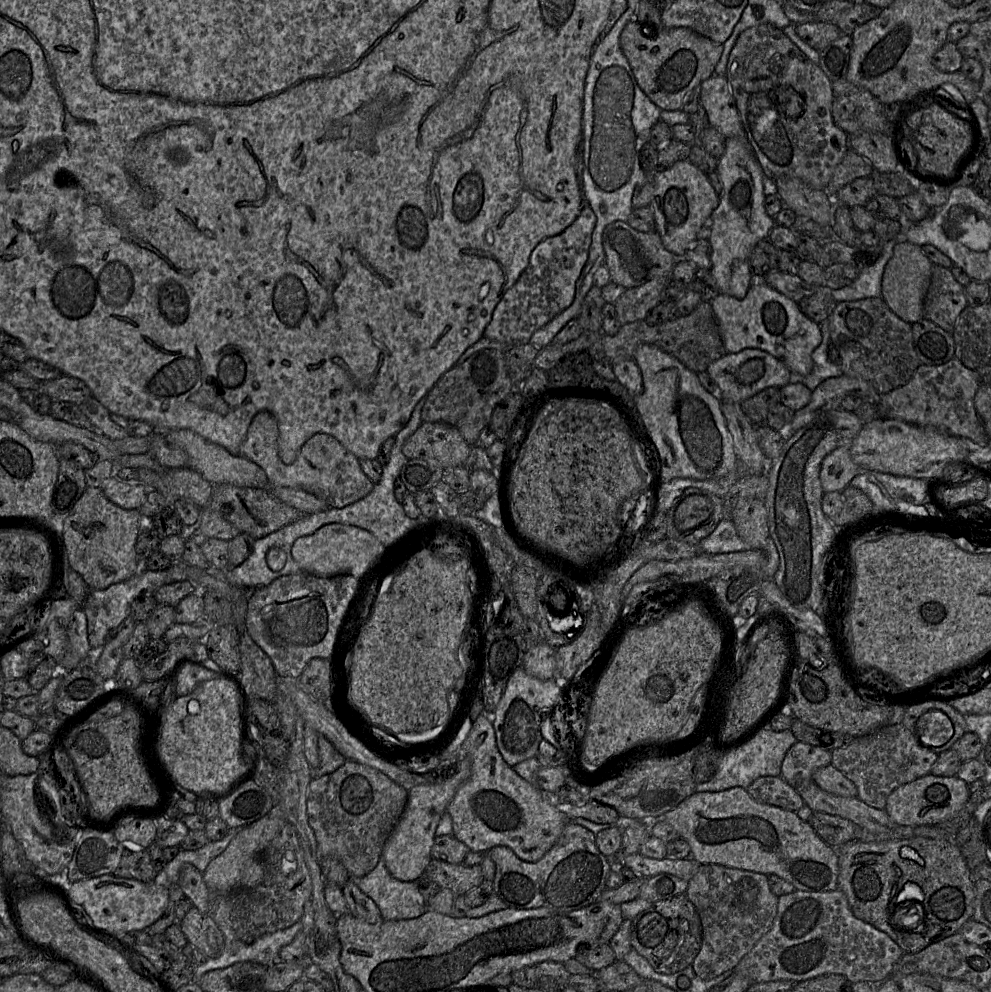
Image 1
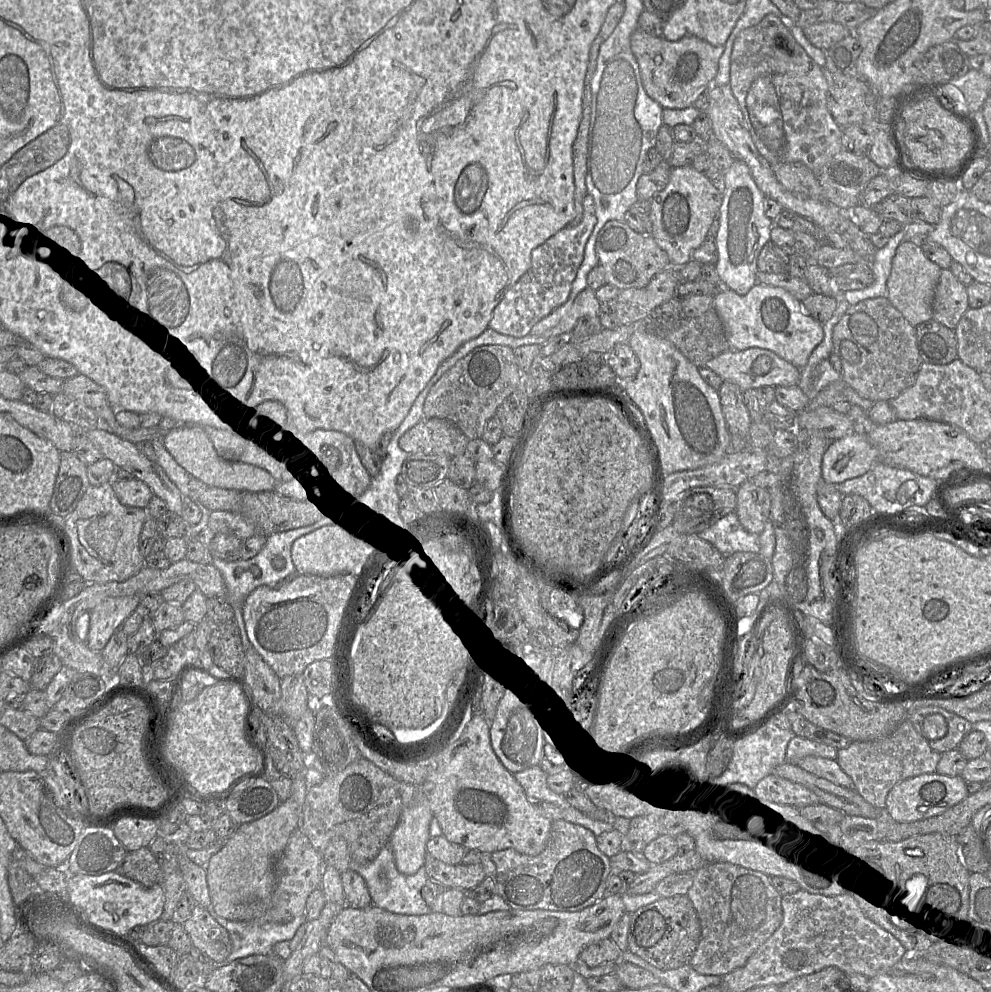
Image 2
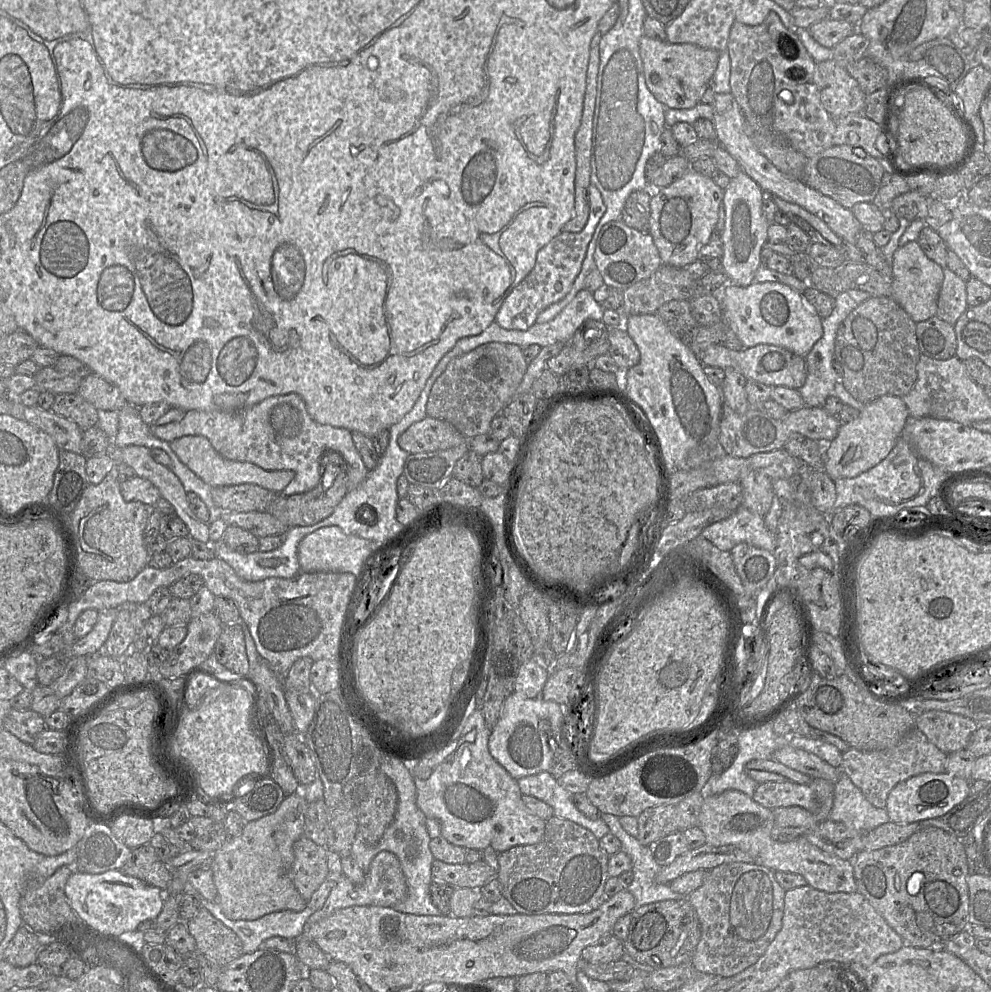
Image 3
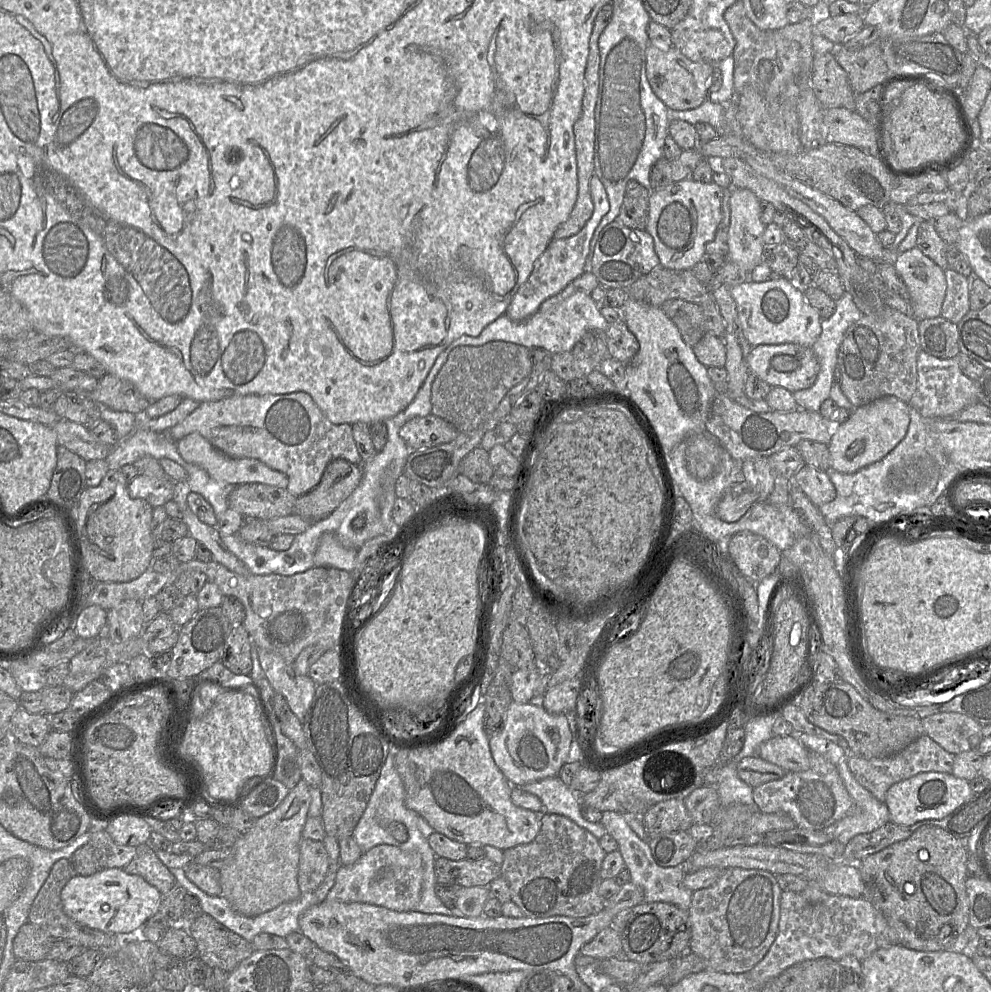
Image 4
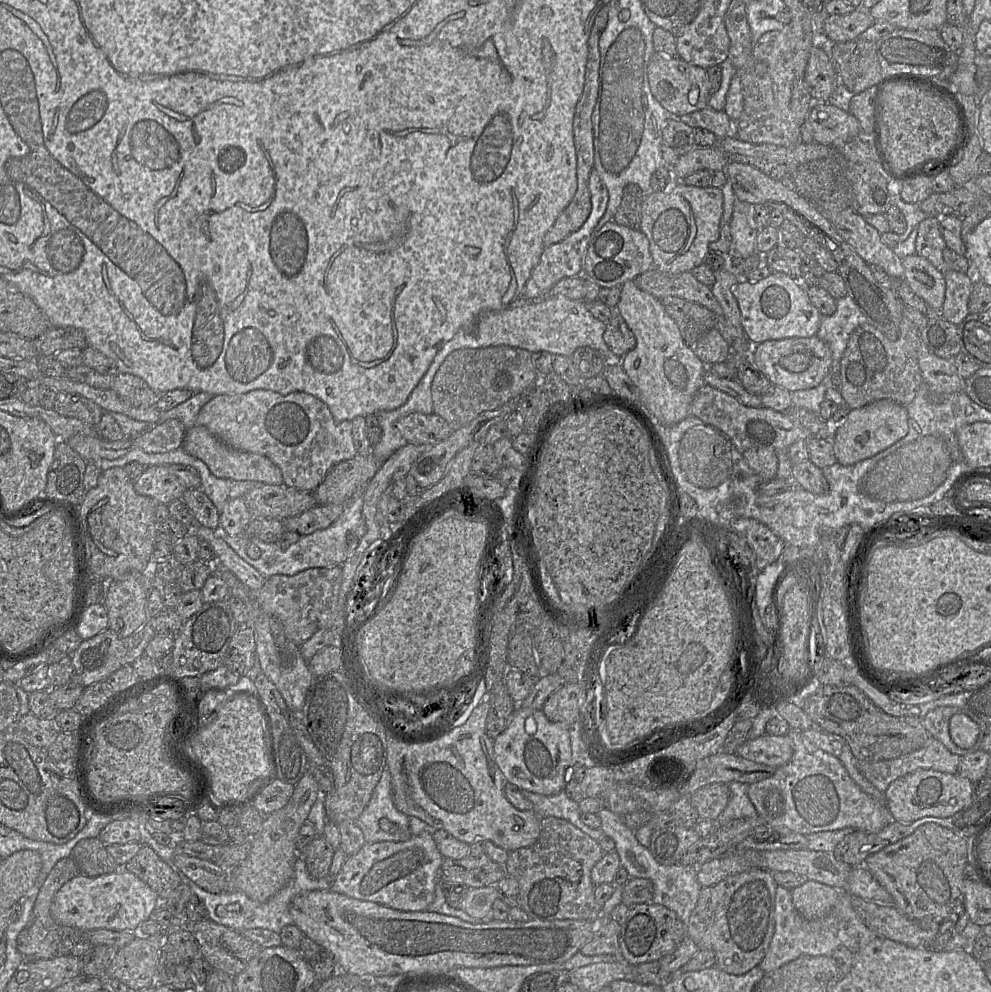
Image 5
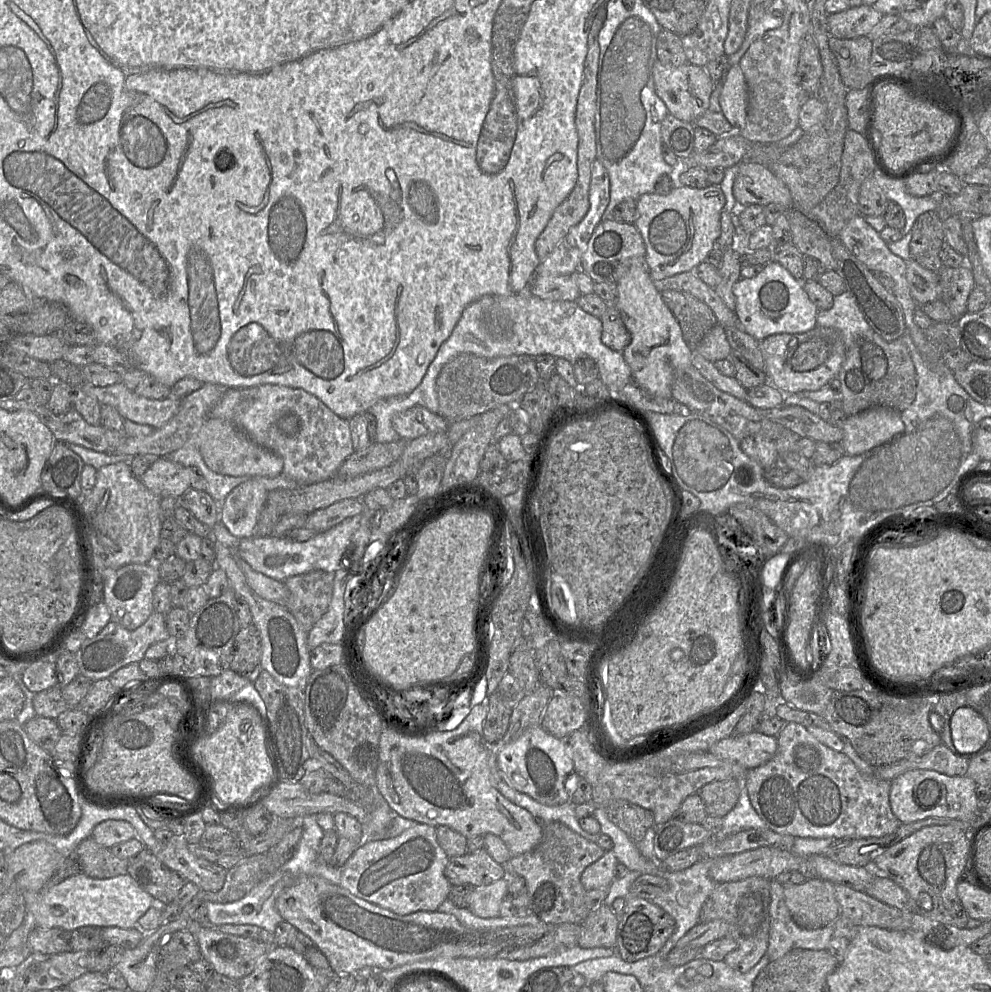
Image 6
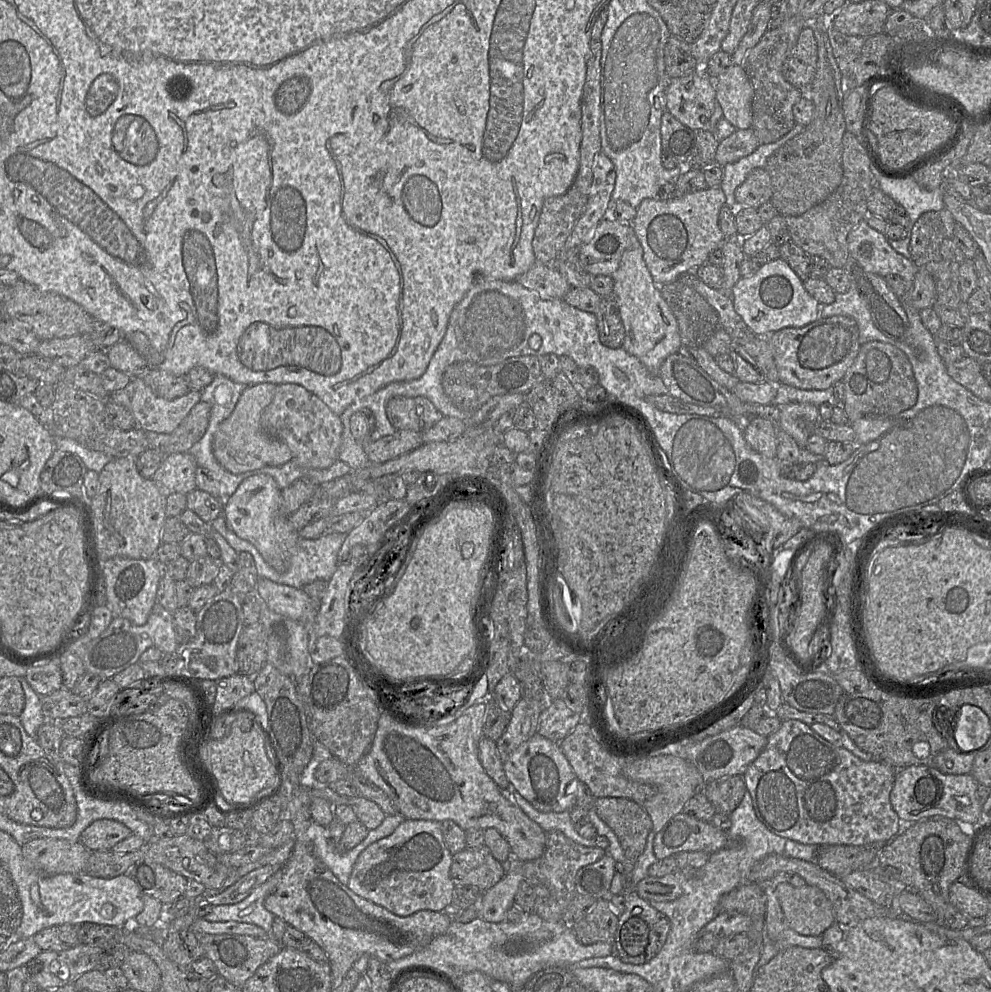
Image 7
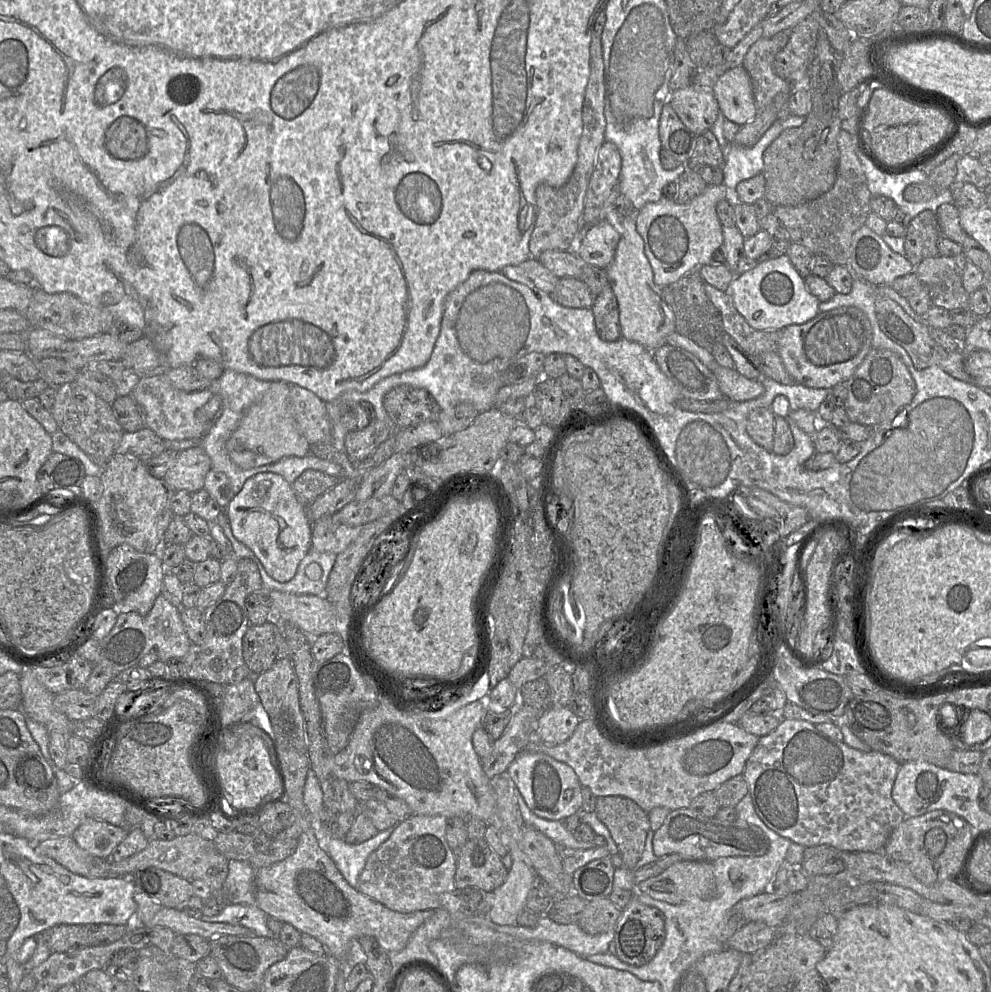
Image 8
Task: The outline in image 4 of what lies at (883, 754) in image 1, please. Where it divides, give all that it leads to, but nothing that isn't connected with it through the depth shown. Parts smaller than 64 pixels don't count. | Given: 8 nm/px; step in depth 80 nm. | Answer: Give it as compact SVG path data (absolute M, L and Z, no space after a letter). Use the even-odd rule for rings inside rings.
M923 734L900 752L888 757L865 759L856 755L848 755L848 766L860 785L877 800L885 802L886 793L893 784L918 773L940 772L952 774L955 755L947 752L927 734Z

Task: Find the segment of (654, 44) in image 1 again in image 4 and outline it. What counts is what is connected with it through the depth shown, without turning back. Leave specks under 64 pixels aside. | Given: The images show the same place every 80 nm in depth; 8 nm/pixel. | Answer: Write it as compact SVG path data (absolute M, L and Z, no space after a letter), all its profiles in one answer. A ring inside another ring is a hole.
M650 43L646 49L646 75L650 87L657 98L672 110L692 110L708 99L709 82L716 65L691 61L674 46L661 50Z

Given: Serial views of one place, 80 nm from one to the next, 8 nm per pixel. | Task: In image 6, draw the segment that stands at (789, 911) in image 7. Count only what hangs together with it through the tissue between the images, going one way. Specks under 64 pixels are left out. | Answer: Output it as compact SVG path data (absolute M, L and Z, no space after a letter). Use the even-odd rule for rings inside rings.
M819 878L803 884L782 884L785 903L797 925L813 930L832 923L839 916L834 884Z

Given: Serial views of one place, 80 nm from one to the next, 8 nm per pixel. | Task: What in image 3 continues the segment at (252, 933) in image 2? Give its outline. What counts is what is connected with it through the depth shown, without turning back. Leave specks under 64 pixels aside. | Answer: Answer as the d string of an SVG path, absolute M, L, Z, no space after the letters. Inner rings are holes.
M188 881L183 892L193 896L199 902L200 907L207 909L240 938L243 954L260 949L263 941L271 937L298 939L303 933L307 919L315 912L315 909L306 906L299 912L282 910L264 915L256 920L233 921L223 914L216 900L206 900Z

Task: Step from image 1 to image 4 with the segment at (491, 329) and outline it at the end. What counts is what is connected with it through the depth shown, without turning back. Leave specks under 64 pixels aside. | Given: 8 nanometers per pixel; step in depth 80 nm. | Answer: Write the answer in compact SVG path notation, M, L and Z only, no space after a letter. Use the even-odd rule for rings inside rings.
M596 175L590 180L590 193L594 205L591 218L577 234L564 239L552 239L543 254L534 263L528 279L519 287L506 309L512 321L520 322L538 311L541 304L548 298L561 292L569 283L585 272L586 259L590 250L590 242L594 231L602 217L609 212L609 200L604 185Z

